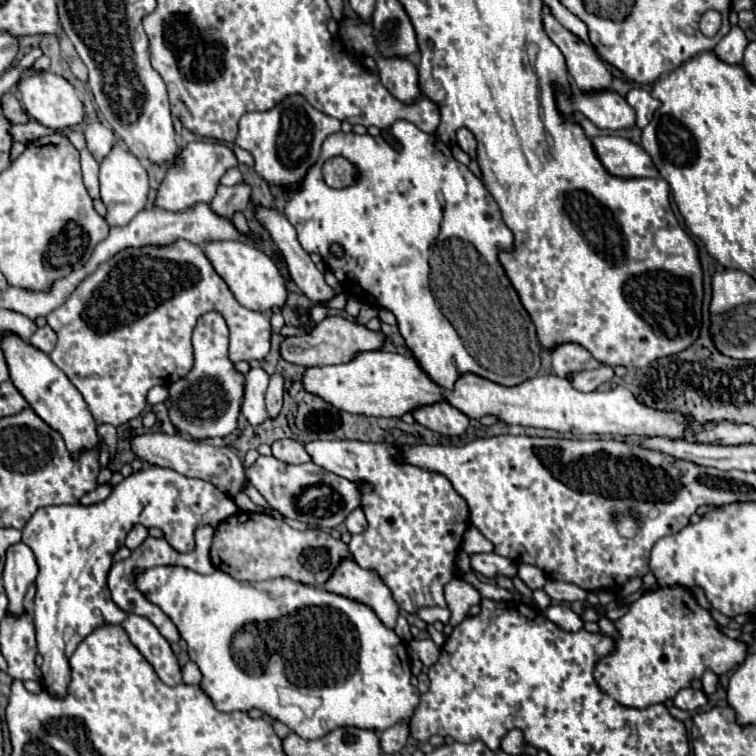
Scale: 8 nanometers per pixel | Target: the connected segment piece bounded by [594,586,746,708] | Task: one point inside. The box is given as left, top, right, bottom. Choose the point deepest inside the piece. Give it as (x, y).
(666, 639)

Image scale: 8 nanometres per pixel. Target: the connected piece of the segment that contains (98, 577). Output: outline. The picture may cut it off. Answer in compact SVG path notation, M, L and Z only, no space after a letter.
M150 466L124 478L104 502L90 506L62 504L36 510L36 514L22 528L22 542L32 548L40 568L34 582L34 624L38 652L44 658L40 668L44 690L56 698L66 696L72 680L70 656L90 632L106 624L118 624L124 628L130 642L150 662L164 684L176 686L182 682L182 672L168 640L150 620L144 620L142 616L130 620L128 614L112 602L106 580L112 566L112 556L120 546L124 546L124 538L134 524L142 524L144 528L160 528L166 534L164 538L168 544L172 544L178 552L190 552L194 548L196 528L218 526L222 520L238 512L238 506L230 496L216 492L216 486L210 482L186 478L168 468Z

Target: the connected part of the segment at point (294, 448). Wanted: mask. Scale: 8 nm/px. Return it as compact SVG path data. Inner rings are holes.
M276 440L272 444L272 456L286 462L286 464L302 464L308 462L310 456L308 452L304 452L304 446L296 440Z

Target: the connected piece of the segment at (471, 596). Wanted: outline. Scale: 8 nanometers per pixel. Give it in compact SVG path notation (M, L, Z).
M454 578L444 586L444 598L448 602L448 610L452 612L448 624L456 626L468 616L468 608L478 604L482 596L474 586L464 582L462 578Z

